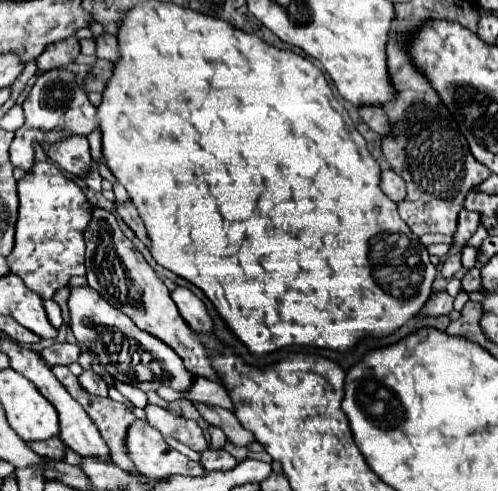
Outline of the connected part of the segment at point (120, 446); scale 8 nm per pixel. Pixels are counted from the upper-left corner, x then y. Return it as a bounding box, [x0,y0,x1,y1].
[52,365,136,473]

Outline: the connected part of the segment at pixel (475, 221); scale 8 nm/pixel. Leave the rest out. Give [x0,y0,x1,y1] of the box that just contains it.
[452,211,480,247]

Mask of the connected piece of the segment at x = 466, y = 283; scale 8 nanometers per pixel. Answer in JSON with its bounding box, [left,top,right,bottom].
[462,269,482,293]

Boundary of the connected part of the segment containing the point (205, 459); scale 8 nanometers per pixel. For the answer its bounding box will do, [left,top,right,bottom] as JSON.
[202,449,238,471]

